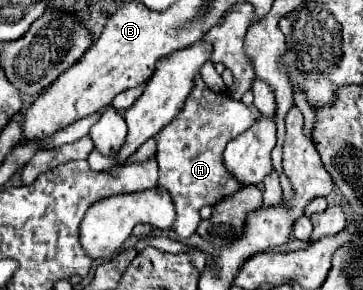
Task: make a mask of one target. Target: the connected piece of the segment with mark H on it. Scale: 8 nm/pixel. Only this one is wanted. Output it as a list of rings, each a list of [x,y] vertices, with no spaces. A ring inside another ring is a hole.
[[[196,75],[194,87],[176,119],[158,135],[154,135],[158,141],[158,185],[164,187],[172,197],[176,219],[171,229],[174,229],[180,239],[188,239],[196,231],[196,225],[200,223],[198,211],[202,205],[216,205],[216,201],[240,189],[240,185],[236,185],[236,179],[224,171],[222,153],[228,141],[250,129],[258,117],[260,111],[254,105],[246,107],[242,101],[232,101],[232,97],[226,93],[210,91],[204,85],[202,77]]]

